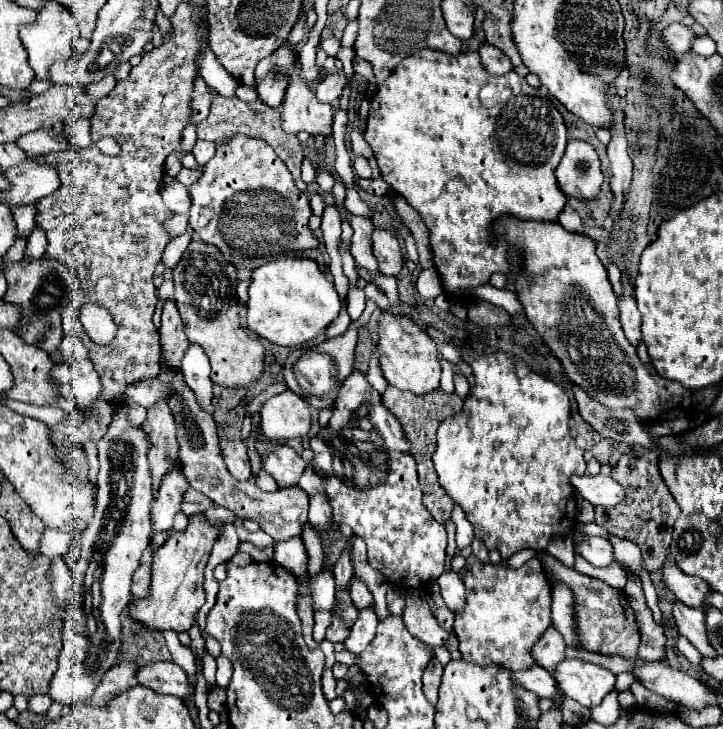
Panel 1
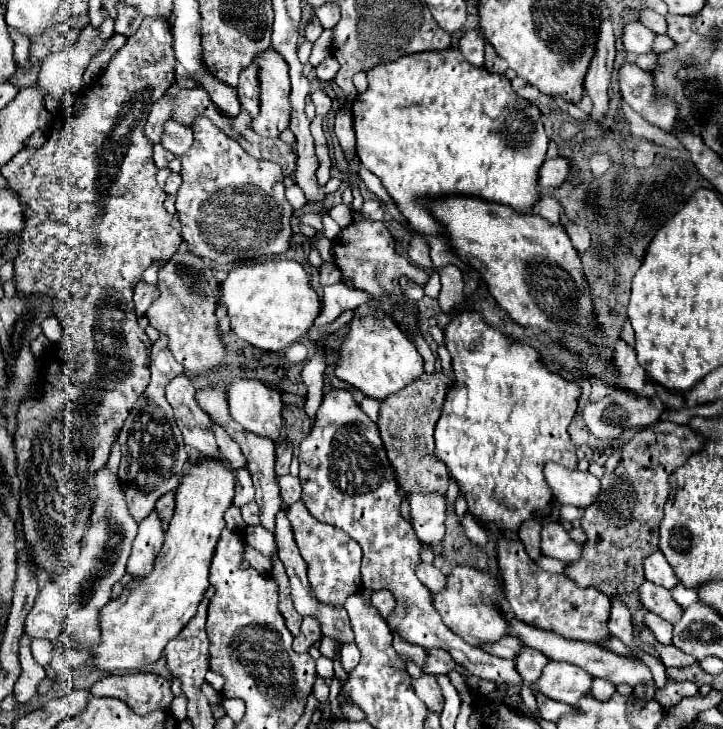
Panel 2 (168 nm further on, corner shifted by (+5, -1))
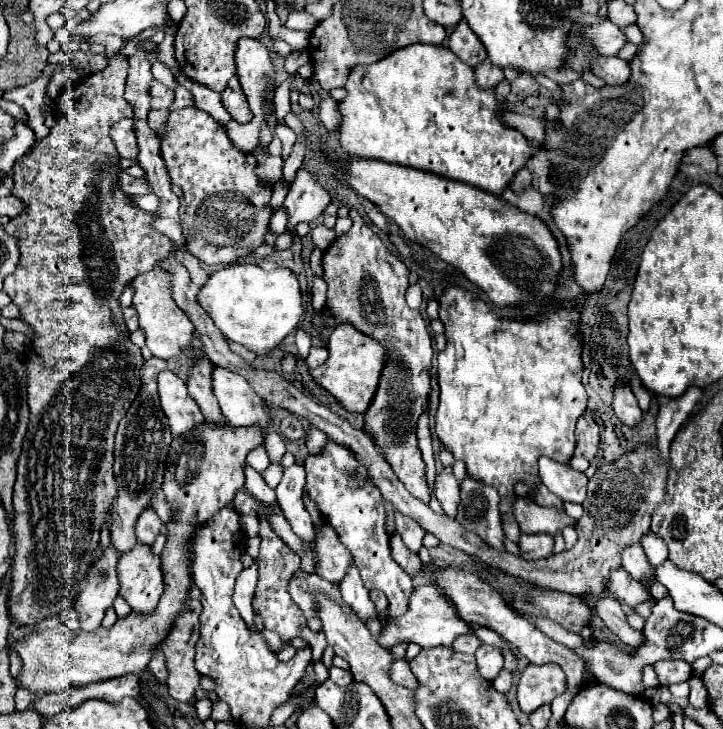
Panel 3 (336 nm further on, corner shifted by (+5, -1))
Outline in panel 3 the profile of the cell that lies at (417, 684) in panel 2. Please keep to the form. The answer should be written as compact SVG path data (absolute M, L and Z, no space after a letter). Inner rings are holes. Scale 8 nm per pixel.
M395 661L391 667L391 679L411 691L415 691L415 687L419 687L419 681L415 679L415 675L409 669L407 661Z

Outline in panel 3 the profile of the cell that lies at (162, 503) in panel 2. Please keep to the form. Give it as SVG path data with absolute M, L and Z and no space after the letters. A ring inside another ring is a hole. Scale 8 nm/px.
M153 507L145 509L145 511L139 515L139 519L137 519L137 527L135 527L135 531L137 531L137 541L141 541L141 543L153 543L155 537L161 533L163 525L165 525L165 523L161 521L161 517L155 513Z

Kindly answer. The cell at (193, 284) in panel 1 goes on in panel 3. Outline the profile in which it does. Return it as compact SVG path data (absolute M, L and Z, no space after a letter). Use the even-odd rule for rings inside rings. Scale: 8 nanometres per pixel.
M155 267L153 271L137 275L133 279L133 287L135 287L133 305L137 307L139 327L145 331L149 351L161 359L187 355L191 351L195 327L191 323L191 319L187 319L187 313L183 309L179 309L179 305L175 303L175 299L171 295L171 275L167 275L167 271L159 271L159 267Z

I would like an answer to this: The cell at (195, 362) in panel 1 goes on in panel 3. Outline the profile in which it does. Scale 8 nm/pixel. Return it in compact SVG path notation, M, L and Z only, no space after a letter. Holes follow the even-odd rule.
M245 465L243 467L243 473L245 473L245 489L257 497L261 503L275 503L277 505L277 499L275 499L275 491L265 483L265 479L261 477L261 473L257 473L253 467Z

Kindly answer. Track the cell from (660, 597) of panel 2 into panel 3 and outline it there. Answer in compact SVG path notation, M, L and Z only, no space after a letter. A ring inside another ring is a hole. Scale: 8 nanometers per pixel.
M623 569L611 573L611 579L609 579L609 585L607 587L609 587L609 591L619 601L625 601L629 607L637 607L639 603L643 603L643 599L651 599L653 601L649 587L643 587L641 581L635 581Z

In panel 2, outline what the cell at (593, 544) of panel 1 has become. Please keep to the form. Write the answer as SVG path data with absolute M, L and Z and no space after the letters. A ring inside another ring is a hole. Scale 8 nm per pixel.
M547 523L541 529L541 553L545 557L559 559L563 563L579 557L581 543L575 543L559 523Z

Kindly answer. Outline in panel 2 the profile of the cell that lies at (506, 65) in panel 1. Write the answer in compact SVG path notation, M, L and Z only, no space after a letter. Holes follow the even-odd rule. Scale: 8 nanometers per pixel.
M465 31L459 39L459 49L463 57L477 67L483 67L483 49L485 49L485 39L479 35L479 31Z

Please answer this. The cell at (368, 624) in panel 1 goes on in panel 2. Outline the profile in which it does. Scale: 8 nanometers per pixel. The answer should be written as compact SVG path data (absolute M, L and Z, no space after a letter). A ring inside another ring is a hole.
M355 643L347 645L347 647L341 647L341 665L343 669L349 673L351 669L355 669L359 663L359 649L355 647Z

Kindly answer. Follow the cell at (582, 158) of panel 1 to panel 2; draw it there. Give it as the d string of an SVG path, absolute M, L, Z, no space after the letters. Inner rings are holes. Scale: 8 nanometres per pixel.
M565 157L549 159L539 169L539 185L541 187L559 187L571 175L569 161Z

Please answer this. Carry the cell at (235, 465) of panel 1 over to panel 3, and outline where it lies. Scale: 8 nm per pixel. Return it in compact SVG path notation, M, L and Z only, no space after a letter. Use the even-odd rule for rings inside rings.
M173 371L159 373L159 399L175 435L183 435L205 423L195 399L187 393L187 385Z

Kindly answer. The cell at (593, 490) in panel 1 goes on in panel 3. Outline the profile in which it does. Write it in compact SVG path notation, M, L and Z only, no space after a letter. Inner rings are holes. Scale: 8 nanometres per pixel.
M549 457L539 459L539 477L543 485L563 501L583 503L587 495L587 475Z

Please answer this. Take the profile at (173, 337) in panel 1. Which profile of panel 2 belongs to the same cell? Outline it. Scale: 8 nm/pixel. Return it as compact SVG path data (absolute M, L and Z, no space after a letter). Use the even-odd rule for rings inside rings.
M159 337L159 341L151 347L149 369L151 369L151 381L143 391L143 395L131 407L129 417L125 419L125 425L117 437L121 445L119 481L125 493L129 513L137 523L141 523L151 513L155 501L161 495L165 495L167 491L175 491L181 479L181 471L189 459L187 445L179 435L179 427L175 427L171 405L165 399L167 379L173 379L175 375L183 373L183 367L175 363L171 351L167 351L167 341L163 337Z

